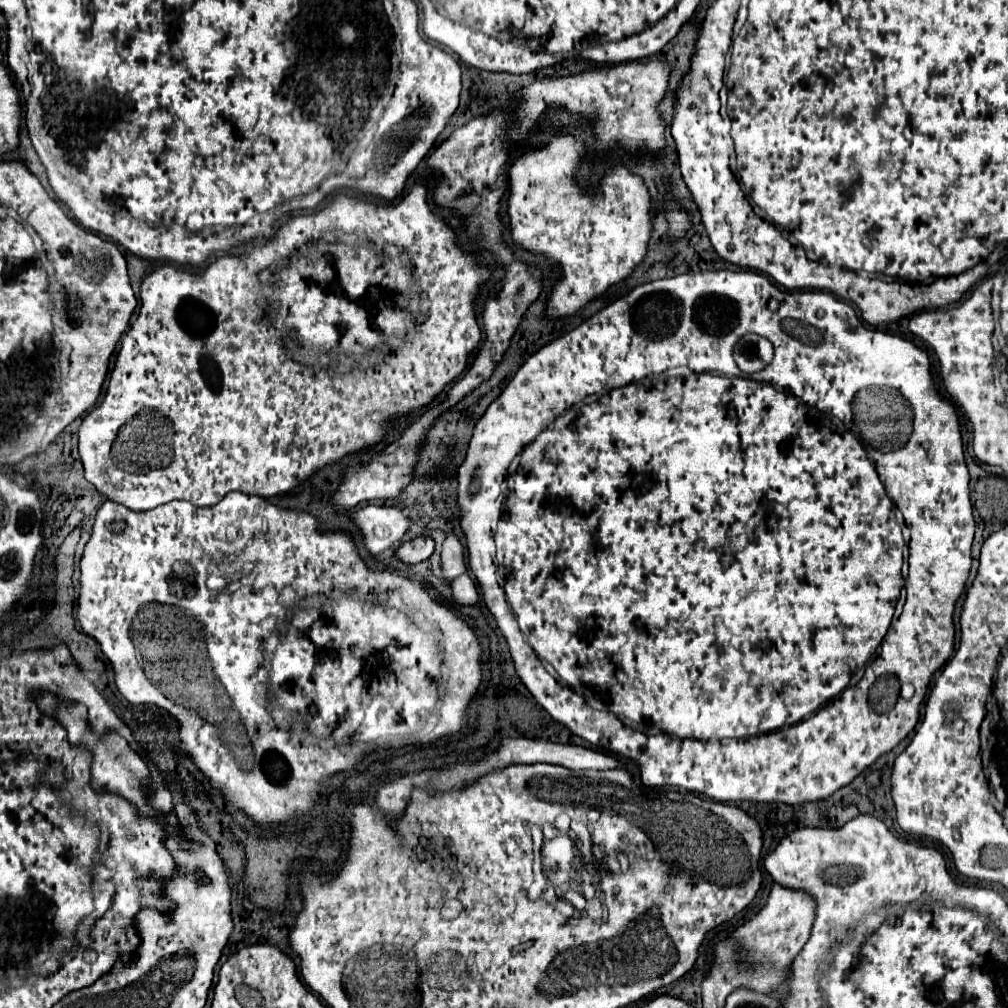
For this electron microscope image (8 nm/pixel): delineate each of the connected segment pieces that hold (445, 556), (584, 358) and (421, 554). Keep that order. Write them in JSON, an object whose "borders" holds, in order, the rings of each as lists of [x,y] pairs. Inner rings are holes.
{"borders":[[[[448,537],[444,541],[442,553],[440,553],[440,567],[442,567],[442,575],[448,583],[454,581],[456,577],[460,577],[462,573],[466,573],[464,551],[462,551],[462,543],[458,541],[458,537]]],[[[722,269],[722,271],[704,271],[704,273],[682,273],[682,275],[676,275],[676,277],[666,277],[666,279],[658,279],[658,281],[652,281],[652,283],[644,283],[644,285],[638,285],[638,287],[634,287],[634,289],[632,289],[632,291],[630,291],[630,293],[626,293],[626,295],[624,295],[624,297],[620,297],[620,299],[616,299],[616,301],[614,301],[614,303],[610,303],[610,305],[608,305],[608,307],[604,307],[604,309],[602,309],[602,311],[598,311],[598,313],[596,313],[596,315],[592,315],[592,317],[590,317],[590,319],[586,319],[586,321],[584,321],[584,323],[582,323],[582,325],[578,325],[578,327],[576,327],[576,329],[572,329],[572,333],[566,333],[566,335],[562,335],[562,337],[558,337],[558,339],[556,339],[556,341],[552,341],[552,343],[548,343],[548,345],[544,345],[544,347],[542,347],[542,349],[540,349],[540,351],[536,351],[536,353],[534,353],[534,355],[532,355],[532,357],[530,357],[530,359],[528,359],[528,361],[526,361],[526,363],[524,363],[524,365],[522,365],[522,367],[520,367],[520,369],[518,369],[518,371],[516,371],[516,375],[514,375],[514,377],[512,377],[512,379],[510,379],[510,383],[508,383],[508,385],[506,385],[506,387],[504,387],[504,391],[502,391],[502,393],[500,393],[500,395],[498,395],[498,397],[496,397],[496,401],[492,401],[492,403],[490,403],[490,407],[488,407],[488,409],[486,409],[486,413],[484,413],[484,415],[482,415],[482,417],[480,417],[480,421],[478,421],[478,423],[476,423],[476,427],[474,427],[474,433],[472,433],[472,439],[470,439],[470,445],[468,445],[468,451],[466,451],[466,457],[464,457],[464,463],[462,463],[462,465],[460,465],[460,469],[458,469],[458,509],[460,509],[460,529],[462,529],[462,531],[464,531],[464,537],[466,537],[466,549],[468,549],[468,565],[470,565],[470,569],[472,569],[472,573],[474,573],[474,575],[476,575],[476,581],[478,581],[478,585],[480,585],[480,591],[482,591],[482,597],[484,597],[484,603],[486,603],[486,609],[488,609],[488,611],[490,611],[490,613],[492,613],[492,615],[494,615],[494,619],[496,619],[496,625],[498,625],[498,629],[500,629],[500,631],[502,631],[502,635],[504,635],[504,637],[506,637],[506,643],[508,643],[508,649],[510,649],[510,657],[512,657],[512,660],[513,660],[513,663],[514,663],[514,667],[516,667],[516,673],[518,673],[518,677],[520,677],[520,679],[522,679],[522,683],[524,683],[524,685],[526,685],[526,689],[528,689],[528,691],[530,691],[530,693],[532,693],[532,695],[534,695],[534,699],[536,699],[536,701],[538,701],[538,703],[540,703],[540,705],[542,705],[542,707],[544,707],[544,709],[546,709],[546,711],[548,711],[548,715],[550,715],[550,717],[552,717],[552,719],[554,719],[554,721],[558,721],[558,723],[562,723],[562,725],[566,725],[566,727],[568,727],[568,729],[570,729],[570,731],[572,731],[572,733],[574,733],[574,735],[578,735],[578,737],[582,737],[582,739],[586,739],[586,741],[588,741],[588,743],[592,743],[592,745],[594,745],[594,747],[600,747],[600,749],[606,749],[606,751],[610,751],[610,753],[612,753],[612,755],[618,755],[618,757],[624,757],[624,759],[630,759],[630,761],[632,761],[632,763],[634,763],[634,765],[636,765],[636,767],[638,767],[638,775],[640,775],[640,781],[642,781],[642,785],[646,785],[646,787],[662,787],[662,785],[674,785],[674,787],[682,787],[682,789],[688,789],[688,791],[696,791],[696,793],[702,793],[702,795],[708,795],[708,797],[710,797],[710,799],[714,799],[714,801],[760,801],[760,803],[786,803],[786,805],[800,805],[800,803],[806,803],[806,801],[820,801],[820,799],[826,799],[826,797],[830,797],[830,795],[832,795],[832,793],[834,793],[834,791],[838,791],[838,789],[842,789],[842,787],[846,787],[846,785],[848,785],[848,783],[850,783],[850,781],[852,781],[852,779],[854,779],[854,777],[858,777],[858,775],[860,775],[860,773],[862,773],[862,771],[864,771],[864,769],[868,769],[868,767],[870,767],[870,765],[872,765],[872,763],[874,763],[874,761],[876,761],[876,759],[878,759],[878,757],[880,757],[880,755],[884,755],[884,753],[888,753],[888,751],[890,751],[890,749],[894,749],[894,747],[896,747],[896,745],[898,745],[898,743],[900,743],[900,741],[902,741],[902,739],[904,739],[904,737],[906,737],[906,735],[908,735],[908,733],[910,733],[910,731],[912,731],[912,729],[914,729],[914,725],[916,725],[916,723],[918,723],[918,707],[920,707],[920,703],[922,703],[922,701],[924,701],[924,695],[926,695],[926,689],[928,689],[928,683],[930,683],[930,679],[932,679],[932,675],[934,675],[934,673],[936,673],[936,671],[938,671],[938,669],[940,669],[940,667],[942,667],[942,665],[944,665],[944,661],[946,661],[946,659],[948,659],[948,657],[950,657],[950,653],[952,653],[952,649],[954,649],[954,623],[952,623],[952,613],[954,613],[954,601],[956,601],[956,599],[958,599],[958,597],[960,597],[960,593],[962,593],[962,589],[964,589],[964,585],[966,585],[966,581],[968,581],[968,575],[970,575],[970,565],[972,565],[972,555],[970,555],[970,547],[972,547],[972,539],[974,539],[974,517],[972,517],[972,505],[970,505],[970,489],[968,489],[968,469],[966,469],[966,461],[964,461],[964,447],[962,447],[962,433],[960,433],[960,419],[958,419],[958,413],[956,413],[956,409],[954,409],[954,405],[952,405],[952,403],[950,403],[950,401],[948,401],[948,399],[944,399],[944,397],[942,397],[942,395],[940,395],[940,393],[938,393],[938,389],[936,389],[936,385],[934,385],[934,379],[932,379],[932,367],[930,367],[930,359],[928,359],[928,353],[926,353],[926,351],[922,351],[922,349],[920,349],[920,347],[916,347],[916,345],[914,345],[914,343],[912,343],[912,341],[906,341],[906,339],[902,339],[902,337],[896,337],[896,335],[888,335],[888,333],[887,333],[887,332],[885,332],[885,331],[878,331],[878,330],[876,330],[876,329],[868,329],[868,327],[866,327],[866,325],[862,325],[862,323],[860,323],[860,319],[858,319],[858,317],[856,317],[856,311],[854,311],[854,309],[852,309],[852,307],[850,307],[850,305],[848,305],[848,303],[846,303],[846,301],[842,301],[842,299],[836,299],[836,297],[834,297],[834,295],[830,295],[830,293],[828,293],[828,292],[826,292],[826,291],[825,291],[825,292],[824,292],[824,291],[821,291],[821,290],[817,290],[817,291],[816,291],[816,290],[809,290],[809,291],[806,291],[806,290],[804,290],[804,291],[786,291],[786,289],[782,289],[782,287],[776,287],[776,285],[774,285],[774,283],[770,283],[770,279],[768,279],[768,277],[764,277],[764,275],[760,275],[760,273],[754,273],[754,271],[728,271],[728,269]],[[742,333],[758,333],[758,335],[762,335],[762,337],[766,337],[766,339],[768,339],[768,341],[770,341],[770,343],[772,343],[772,345],[774,345],[774,359],[772,359],[772,361],[770,361],[770,365],[766,365],[766,367],[764,367],[764,369],[762,369],[762,371],[760,371],[760,373],[752,373],[752,375],[750,375],[750,377],[752,377],[752,379],[742,379],[742,377],[739,377],[739,376],[743,376],[743,375],[742,375],[742,371],[740,371],[740,367],[738,367],[738,365],[736,365],[736,361],[734,361],[734,345],[736,345],[736,343],[738,343],[738,341],[740,341],[740,335],[742,335]],[[680,365],[684,365],[684,367],[688,367],[688,369],[692,369],[692,371],[693,371],[693,372],[696,372],[696,373],[690,373],[690,375],[686,375],[686,377],[678,377],[678,379],[668,379],[668,377],[664,377],[664,375],[652,375],[652,373],[662,373],[662,371],[666,371],[666,369],[672,369],[672,367],[680,367]],[[768,383],[772,383],[772,385],[780,385],[780,387],[786,387],[786,389],[792,389],[792,393],[794,393],[794,395],[796,395],[796,397],[794,397],[794,395],[792,395],[792,393],[786,393],[786,391],[778,391],[778,389],[774,389],[774,387],[772,387],[772,385],[768,385]],[[870,385],[876,385],[876,387],[892,387],[892,391],[898,391],[898,399],[892,399],[892,401],[894,401],[894,403],[896,403],[896,401],[898,401],[898,405],[886,405],[886,403],[884,403],[884,407],[886,407],[886,409],[888,409],[888,411],[890,411],[890,415],[894,415],[894,417],[890,417],[890,419],[894,419],[894,423],[888,423],[888,425],[886,425],[886,423],[884,423],[884,427],[882,427],[882,399],[884,399],[884,401],[888,401],[888,399],[886,399],[886,397],[888,397],[888,395],[884,395],[884,397],[882,397],[882,395],[880,395],[880,393],[866,393],[866,397],[860,397],[860,399],[858,399],[858,395],[860,395],[860,393],[858,393],[858,391],[860,391],[860,389],[864,389],[864,387],[870,387]],[[588,395],[602,395],[602,397],[598,397],[598,399],[594,399],[594,401],[590,401],[590,399],[584,399],[584,397],[588,397]],[[822,411],[824,411],[824,413],[832,413],[832,415],[836,415],[836,417],[840,417],[840,419],[842,419],[842,421],[844,421],[844,423],[848,423],[848,429],[852,429],[852,431],[848,431],[848,429],[846,429],[846,427],[844,427],[844,423],[840,423],[840,419],[836,419],[836,417],[832,417],[832,415],[824,415],[824,413],[822,413]],[[521,451],[522,451],[522,455],[520,455],[520,465],[518,465],[518,471],[516,471],[516,473],[514,473],[514,475],[510,475],[510,477],[508,477],[508,481],[506,481],[506,499],[504,499],[504,507],[502,507],[502,515],[500,515],[500,509],[498,509],[498,505],[494,505],[494,503],[496,503],[496,499],[498,499],[498,495],[500,495],[500,485],[502,485],[502,483],[504,483],[504,479],[506,479],[506,471],[508,471],[508,465],[510,465],[510,461],[512,461],[512,459],[514,459],[514,457],[516,457],[516,456],[517,456],[517,455],[518,455],[518,454],[520,454],[520,453],[521,453]],[[896,507],[898,507],[898,509],[900,509],[900,511],[902,511],[902,515],[904,515],[904,519],[906,519],[906,525],[908,525],[908,529],[910,529],[910,541],[908,541],[908,547],[910,547],[910,557],[908,557],[908,565],[910,565],[910,573],[908,573],[908,576],[907,576],[907,578],[905,578],[905,580],[904,580],[904,581],[905,581],[905,589],[906,589],[906,602],[905,602],[905,603],[904,603],[904,606],[903,606],[903,611],[902,611],[902,615],[900,615],[900,617],[898,617],[898,621],[896,621],[896,623],[894,623],[894,627],[892,627],[892,629],[890,629],[890,623],[892,623],[892,615],[894,615],[894,607],[896,607],[896,601],[898,601],[898,597],[900,597],[900,583],[902,583],[902,563],[904,563],[904,555],[902,555],[902,553],[904,553],[904,539],[902,539],[902,529],[900,529],[900,525],[898,525],[898,521],[896,521]],[[496,519],[498,519],[498,527],[496,527],[496,535],[494,535],[494,539],[496,539],[496,546],[495,546],[495,544],[494,544],[494,540],[493,540],[493,536],[492,536],[492,527],[494,527],[494,523],[496,523]],[[494,551],[496,551],[496,559],[498,559],[498,565],[502,565],[502,567],[504,567],[504,589],[503,589],[503,587],[501,587],[501,586],[500,586],[500,585],[499,585],[499,584],[498,584],[498,581],[497,581],[497,575],[496,575],[496,573],[497,573],[497,569],[498,569],[498,568],[497,568],[497,566],[496,566],[496,565],[495,565],[495,563],[494,563],[494,561],[493,561],[493,552],[494,552]],[[520,631],[536,631],[536,637],[535,637],[535,638],[536,638],[536,639],[530,639],[530,641],[529,641],[529,636],[528,636],[528,637],[526,637],[526,640],[525,640],[525,638],[524,638],[524,636],[523,636],[523,634],[522,634],[522,633],[520,633]],[[538,655],[540,655],[540,659],[542,659],[542,661],[548,661],[548,663],[550,663],[550,665],[552,665],[552,667],[554,667],[554,670],[555,670],[555,671],[556,671],[556,674],[557,674],[557,676],[558,676],[558,678],[559,678],[559,680],[560,680],[560,681],[561,681],[561,682],[563,682],[563,683],[564,683],[564,684],[566,684],[566,685],[568,685],[568,687],[566,687],[566,685],[562,685],[562,683],[560,683],[560,681],[556,681],[556,679],[554,679],[554,677],[552,677],[552,675],[550,675],[550,673],[548,673],[548,671],[546,671],[546,669],[544,669],[544,665],[542,665],[542,661],[540,661],[540,659],[538,659]],[[858,665],[862,665],[862,669],[864,669],[864,667],[866,667],[866,665],[868,665],[868,669],[866,669],[866,673],[864,673],[864,677],[862,677],[862,681],[860,681],[860,683],[858,683],[858,689],[860,689],[860,691],[866,691],[866,695],[868,695],[868,689],[870,689],[870,685],[872,685],[872,683],[874,683],[874,681],[876,681],[876,679],[878,679],[878,677],[880,677],[880,675],[886,675],[886,673],[894,673],[894,675],[896,675],[896,677],[898,677],[898,679],[900,679],[900,683],[911,683],[911,684],[912,684],[912,685],[913,685],[913,686],[914,686],[914,689],[916,689],[916,693],[914,693],[914,697],[912,697],[912,699],[908,699],[908,701],[906,701],[906,699],[898,699],[898,703],[896,703],[896,705],[894,705],[894,707],[892,707],[892,709],[890,709],[890,713],[888,713],[888,715],[886,715],[886,713],[882,713],[882,715],[878,715],[878,713],[874,713],[874,711],[872,711],[872,709],[870,709],[870,707],[868,707],[868,697],[866,697],[866,695],[860,695],[860,697],[858,697],[858,695],[856,695],[856,693],[842,693],[842,691],[844,691],[844,689],[846,689],[846,687],[848,687],[848,685],[850,685],[850,679],[852,679],[852,675],[854,675],[854,673],[856,673],[856,671],[858,671]]],[[[416,537],[416,539],[410,539],[406,543],[402,543],[394,557],[402,563],[408,563],[408,565],[414,565],[414,563],[420,563],[420,561],[426,561],[434,551],[434,541],[428,539],[428,537]]]]}

